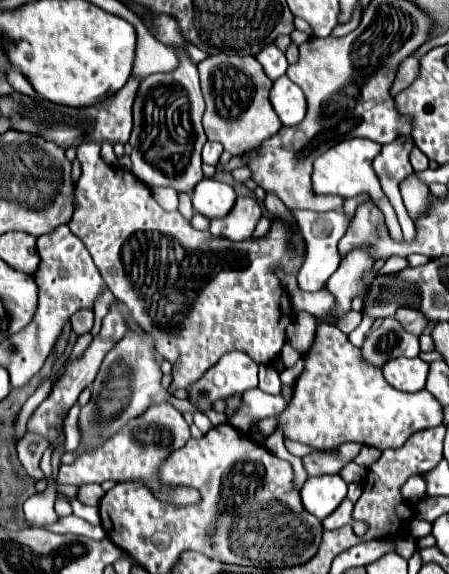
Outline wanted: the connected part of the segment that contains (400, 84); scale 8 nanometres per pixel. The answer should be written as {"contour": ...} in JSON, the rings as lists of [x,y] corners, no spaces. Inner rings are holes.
{"contour":[[[409,56],[409,58],[405,58],[399,64],[395,82],[391,84],[391,90],[389,90],[391,96],[397,96],[403,88],[407,88],[415,80],[415,76],[417,76],[417,64],[419,64],[419,58],[415,58],[415,56]]]}

